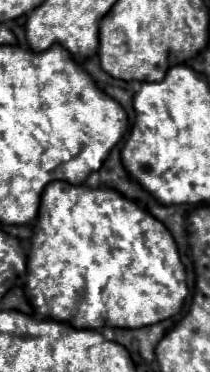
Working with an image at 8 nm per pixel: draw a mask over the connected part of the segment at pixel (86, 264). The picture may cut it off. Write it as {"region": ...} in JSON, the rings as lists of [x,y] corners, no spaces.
{"region":[[[52,181],[46,185],[44,193],[42,193],[42,203],[40,203],[40,211],[38,211],[38,225],[36,225],[36,233],[32,237],[32,251],[27,262],[28,279],[25,285],[26,298],[32,303],[36,312],[68,323],[72,327],[78,329],[102,329],[102,327],[138,329],[146,327],[146,325],[154,325],[158,321],[164,321],[176,313],[180,313],[182,305],[188,296],[188,287],[186,284],[186,271],[180,255],[178,255],[178,247],[170,235],[170,231],[156,219],[152,217],[148,211],[140,209],[134,201],[130,201],[128,197],[124,197],[122,193],[108,189],[108,187],[86,187],[86,185],[70,185],[66,181]]]}

